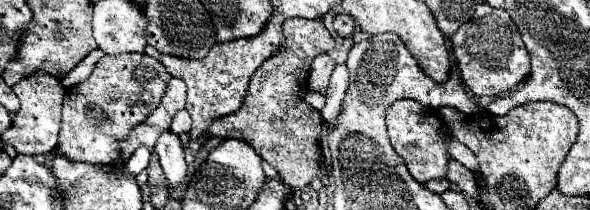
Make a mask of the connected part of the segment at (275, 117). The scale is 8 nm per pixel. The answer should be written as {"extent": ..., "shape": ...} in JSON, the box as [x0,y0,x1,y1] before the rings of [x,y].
{"extent":[207,19,335,193],"shape":[[[285,19],[283,23],[283,41],[281,41],[281,49],[277,51],[277,55],[269,57],[251,77],[249,81],[249,89],[245,95],[245,101],[241,105],[241,109],[237,113],[225,115],[221,119],[215,119],[211,123],[211,127],[207,129],[207,137],[219,137],[219,139],[241,139],[247,141],[261,159],[265,159],[271,167],[277,169],[277,173],[281,175],[283,183],[293,187],[297,193],[301,189],[305,189],[309,185],[309,181],[313,177],[319,177],[323,181],[323,185],[327,185],[327,173],[321,169],[321,113],[317,109],[313,109],[311,105],[307,105],[303,101],[303,95],[309,91],[307,87],[307,77],[309,77],[309,69],[311,69],[311,61],[315,59],[315,55],[321,53],[331,53],[335,49],[335,41],[331,37],[331,33],[327,31],[327,27],[323,25],[323,21],[319,19]]]}

